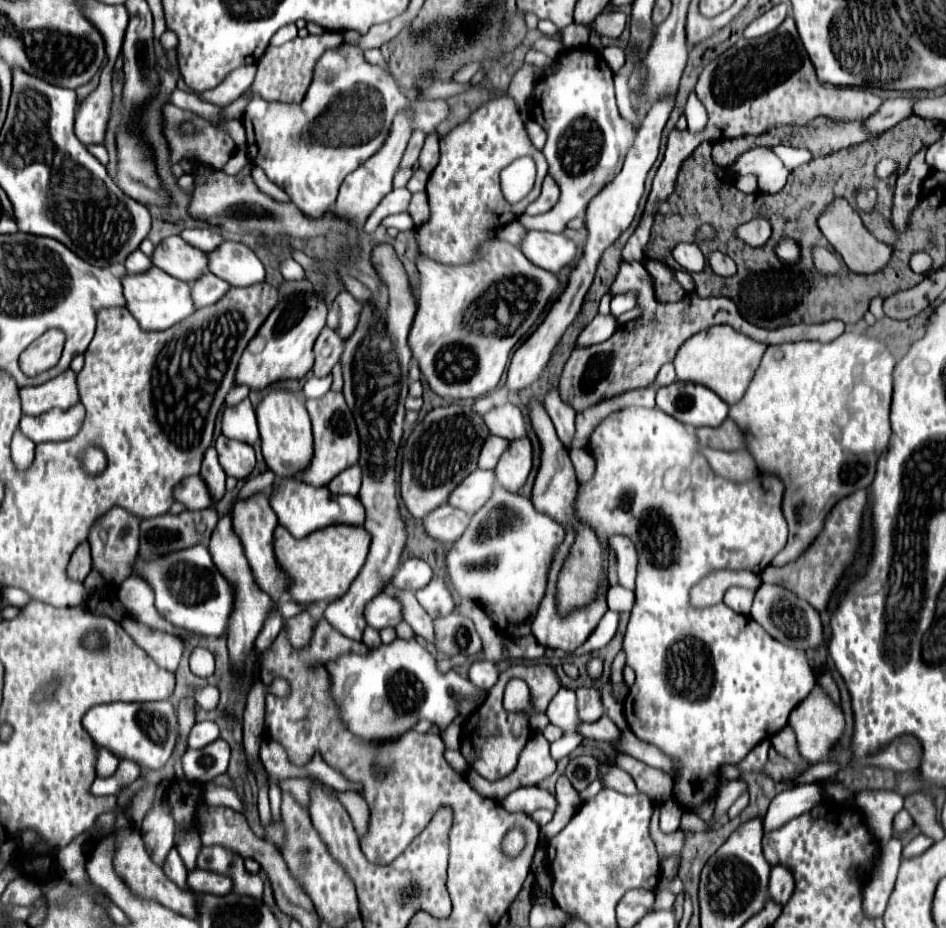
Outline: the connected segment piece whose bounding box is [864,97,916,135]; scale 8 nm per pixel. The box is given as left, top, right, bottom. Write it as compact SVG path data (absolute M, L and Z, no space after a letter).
M898 97L898 99L888 99L884 105L870 115L864 125L872 135L880 135L882 131L892 129L896 123L912 117L912 107L916 105L914 97Z

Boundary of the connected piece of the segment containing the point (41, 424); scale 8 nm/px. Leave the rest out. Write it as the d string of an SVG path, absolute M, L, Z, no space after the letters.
M78 403L68 411L52 409L38 417L24 415L20 421L20 431L34 443L64 441L78 433L82 421L84 421L84 407Z

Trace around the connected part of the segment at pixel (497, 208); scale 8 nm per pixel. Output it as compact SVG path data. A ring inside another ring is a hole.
M496 97L496 99L490 99L484 105L480 105L464 123L460 123L446 137L440 139L440 163L432 171L432 175L428 179L428 185L426 185L426 193L428 193L428 201L430 201L430 219L414 231L414 239L418 243L418 253L420 255L428 255L432 261L438 261L438 263L444 263L444 265L474 263L480 257L482 243L492 239L494 233L500 227L518 219L524 213L524 209L534 199L538 199L542 181L548 173L548 165L546 165L544 155L528 139L526 123L528 123L528 115L520 113L520 109L516 107L516 101L512 97ZM524 155L532 155L534 161L536 161L536 167L538 167L536 185L522 201L512 205L502 195L500 171L504 167L508 167L514 159L524 157Z

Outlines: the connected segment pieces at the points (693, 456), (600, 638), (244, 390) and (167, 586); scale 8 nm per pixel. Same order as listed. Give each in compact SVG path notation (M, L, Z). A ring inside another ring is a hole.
M626 407L618 413L612 413L610 417L606 417L596 431L590 437L590 445L588 445L590 455L596 459L596 475L592 481L580 485L578 491L578 499L576 499L576 511L580 515L580 519L584 523L588 523L601 541L609 544L608 539L612 535L624 535L628 537L638 553L638 575L636 575L635 587L635 603L628 621L628 629L624 635L624 653L626 653L626 665L634 669L636 673L636 683L632 685L630 693L624 699L624 715L626 721L632 729L632 733L646 741L656 745L658 749L662 749L666 755L672 755L676 759L680 759L680 771L678 771L678 779L674 781L674 797L676 801L684 807L684 809L694 809L696 805L700 805L702 801L710 799L716 785L718 785L718 777L720 777L720 767L726 763L740 763L760 741L776 735L786 723L788 723L788 715L790 711L812 691L816 679L812 673L812 667L808 663L806 651L804 649L796 649L796 647L786 647L780 641L772 639L768 633L764 631L746 631L746 625L750 621L750 617L738 615L732 609L724 607L724 603L718 603L716 607L706 607L706 609L696 609L690 605L690 589L692 585L696 585L704 575L708 575L710 571L718 571L718 569L748 569L754 573L762 573L770 561L774 559L774 555L786 545L786 537L788 537L788 527L786 527L786 519L782 515L782 495L784 495L784 483L780 481L780 477L768 473L766 475L766 483L762 479L762 473L758 471L752 479L748 479L748 483L736 483L732 479L724 479L720 475L716 475L708 461L704 459L702 451L700 451L700 443L696 439L696 433L690 431L684 423L680 423L678 419L672 419L668 413L660 411L660 409L644 409L644 407Z
M606 611L606 615L600 619L596 631L590 633L586 643L582 643L574 651L574 655L586 655L586 653L592 653L592 651L602 649L604 645L608 645L610 639L614 637L616 629L618 629L618 621L620 621L620 613L618 611Z
M236 385L228 395L226 395L226 405L236 405L240 403L242 399L246 399L250 393L250 389L246 385Z
M190 547L188 551L176 551L148 563L136 559L134 571L152 585L156 595L156 609L172 625L198 635L214 637L220 637L228 631L228 621L234 611L234 585L228 583L228 579L216 569L208 547Z

